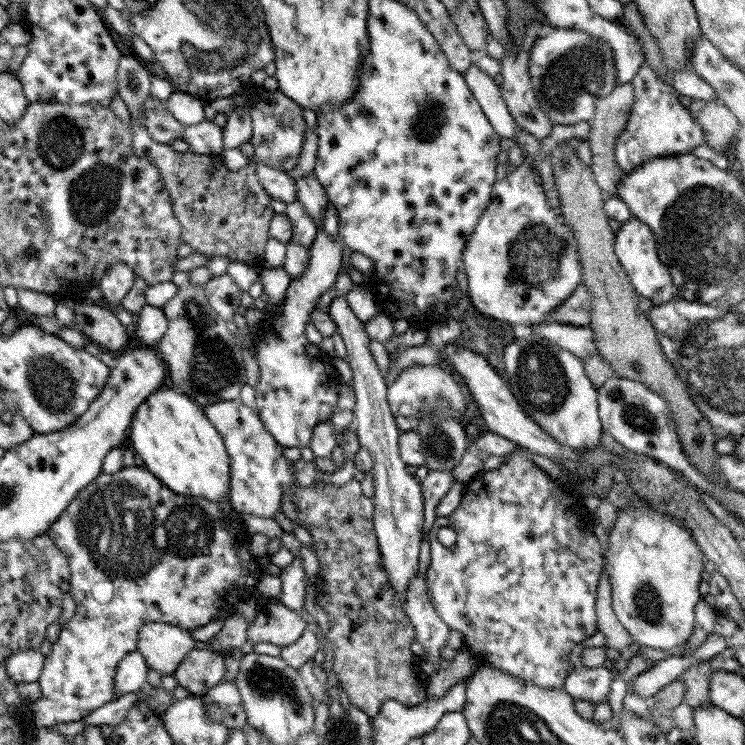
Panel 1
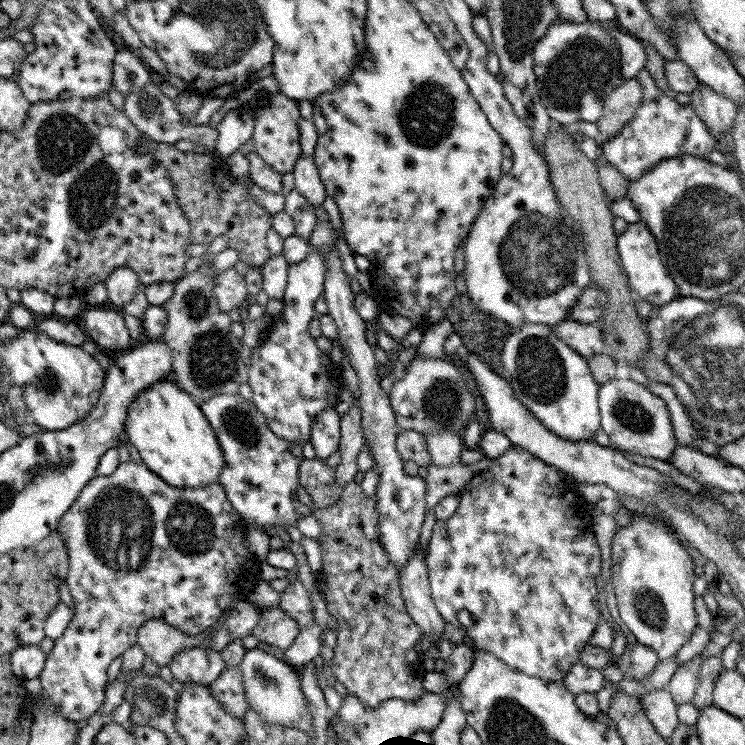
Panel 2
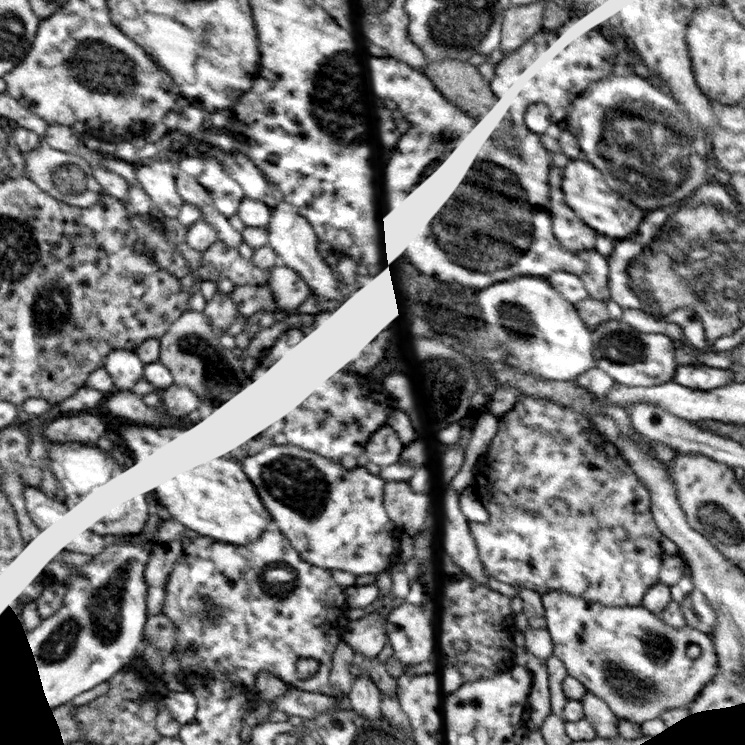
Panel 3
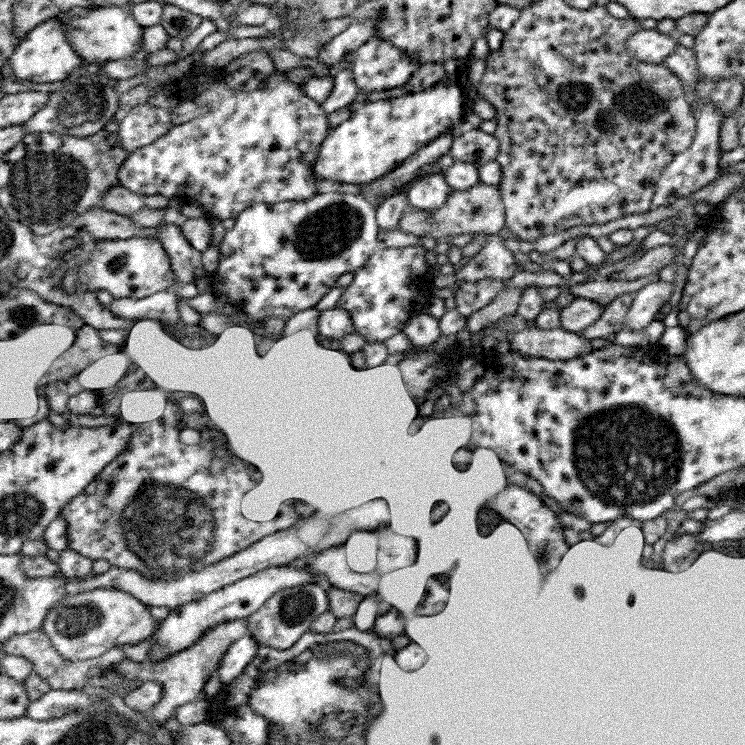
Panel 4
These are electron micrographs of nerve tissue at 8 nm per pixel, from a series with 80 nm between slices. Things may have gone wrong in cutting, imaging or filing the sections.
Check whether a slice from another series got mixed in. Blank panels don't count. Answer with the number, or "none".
none

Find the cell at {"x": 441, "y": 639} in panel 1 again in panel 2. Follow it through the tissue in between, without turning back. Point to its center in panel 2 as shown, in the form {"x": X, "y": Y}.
{"x": 415, "y": 585}

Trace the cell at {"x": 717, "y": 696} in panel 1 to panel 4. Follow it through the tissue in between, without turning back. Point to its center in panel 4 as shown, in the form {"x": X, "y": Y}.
{"x": 6, "y": 698}

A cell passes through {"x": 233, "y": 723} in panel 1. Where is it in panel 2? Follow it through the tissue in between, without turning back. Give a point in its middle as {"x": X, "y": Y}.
{"x": 228, "y": 689}

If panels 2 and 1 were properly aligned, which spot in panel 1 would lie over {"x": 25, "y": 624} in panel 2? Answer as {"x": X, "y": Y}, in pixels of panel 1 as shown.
{"x": 25, "y": 624}

